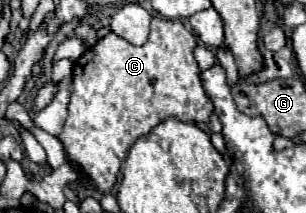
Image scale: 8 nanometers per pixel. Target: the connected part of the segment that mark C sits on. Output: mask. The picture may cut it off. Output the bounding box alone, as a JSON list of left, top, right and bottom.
[57,16,215,194]

